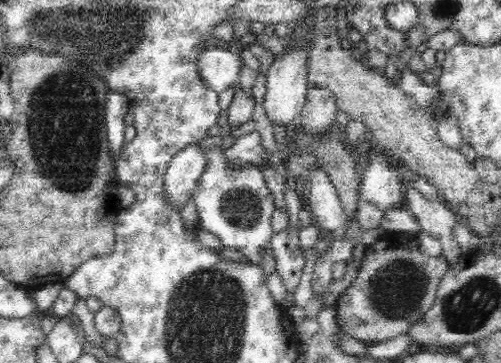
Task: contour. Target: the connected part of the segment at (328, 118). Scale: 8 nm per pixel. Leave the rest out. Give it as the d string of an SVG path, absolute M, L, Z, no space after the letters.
M307 87L307 101L299 115L299 123L305 127L305 131L311 133L325 133L335 127L337 123L337 99L333 91L321 89L321 87Z

